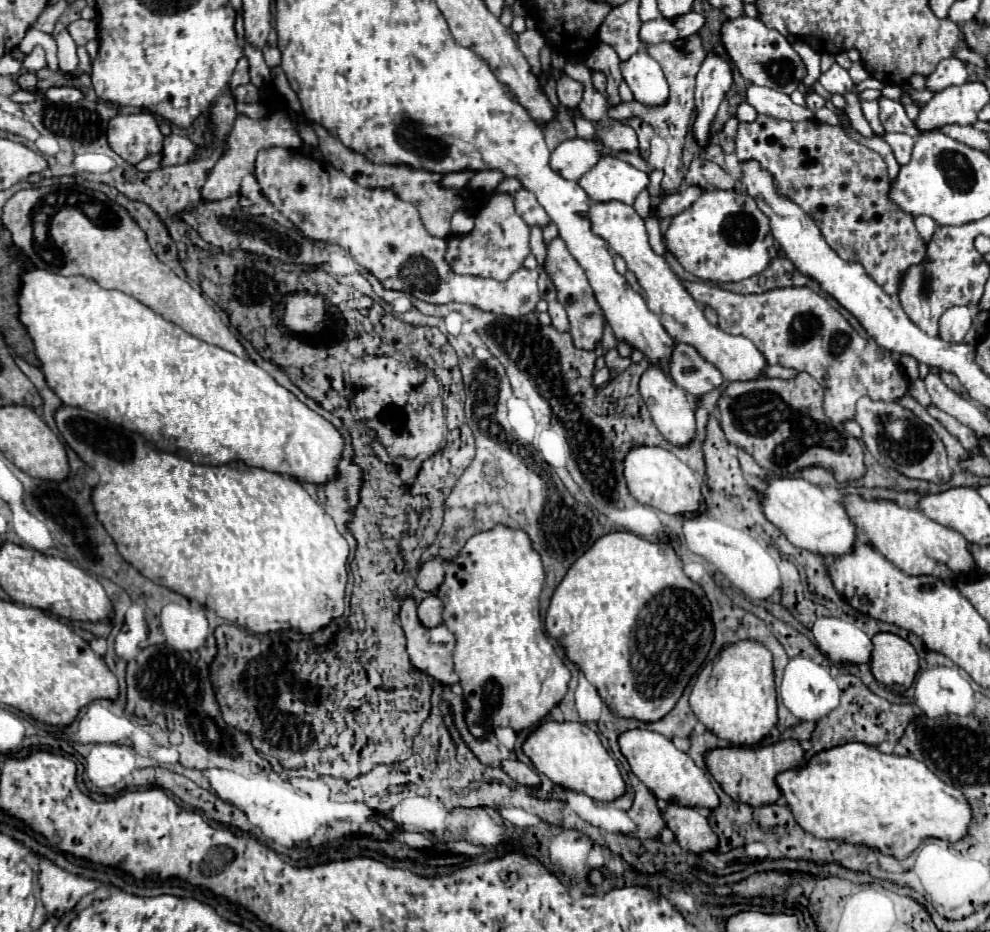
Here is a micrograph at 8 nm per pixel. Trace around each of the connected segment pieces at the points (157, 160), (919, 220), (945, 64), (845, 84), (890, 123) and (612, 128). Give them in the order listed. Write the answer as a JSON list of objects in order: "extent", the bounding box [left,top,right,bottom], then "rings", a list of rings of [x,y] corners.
[{"extent":[136,152,162,172],"rings":[[[162,152],[144,158],[136,168],[142,170],[142,172],[150,172],[150,170],[156,170],[156,168],[160,168],[160,166],[162,166]]]},{"extent":[914,216,938,244],"rings":[[[916,216],[914,218],[914,224],[916,224],[916,230],[920,232],[920,236],[926,240],[926,244],[932,240],[938,224],[930,218],[930,216]]]},{"extent":[926,58,968,92],"rings":[[[946,58],[926,78],[926,88],[928,90],[934,90],[934,92],[940,92],[940,90],[944,90],[948,86],[962,84],[966,80],[968,80],[968,70],[966,70],[964,62],[958,60],[958,58]]]},{"extent":[818,64,884,94],"rings":[[[832,64],[832,68],[830,68],[828,72],[824,72],[818,82],[820,82],[830,94],[848,94],[848,92],[856,92],[856,94],[858,94],[858,92],[862,92],[862,90],[866,90],[866,88],[878,88],[878,90],[884,88],[884,84],[878,82],[876,78],[868,78],[868,80],[856,84],[856,82],[848,76],[848,70],[840,68],[838,64]]]},{"extent":[878,96,912,134],"rings":[[[880,96],[878,104],[880,104],[880,122],[886,132],[904,132],[904,134],[910,132],[912,120],[906,116],[906,110],[900,102]]]},{"extent":[596,116,638,152],"rings":[[[604,116],[602,120],[596,122],[596,136],[602,140],[604,146],[612,150],[626,150],[626,152],[638,150],[636,130],[626,122],[618,122],[614,118]]]}]

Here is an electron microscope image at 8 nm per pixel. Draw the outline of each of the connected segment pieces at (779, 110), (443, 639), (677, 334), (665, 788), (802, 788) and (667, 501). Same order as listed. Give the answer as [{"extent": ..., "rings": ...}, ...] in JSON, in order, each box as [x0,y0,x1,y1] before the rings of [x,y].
[{"extent":[746,86,840,124],"rings":[[[748,86],[746,102],[756,108],[758,114],[774,116],[780,120],[818,120],[824,124],[840,124],[836,114],[826,106],[820,110],[810,110],[806,106],[798,106],[790,100],[788,94],[778,92],[766,86]]]},{"extent":[400,598,458,684],"rings":[[[406,598],[402,602],[402,608],[400,608],[400,626],[402,626],[402,630],[406,634],[406,640],[408,640],[406,650],[408,650],[410,664],[416,670],[432,676],[434,680],[438,680],[442,684],[458,684],[458,676],[456,676],[456,672],[452,668],[452,650],[454,650],[454,644],[456,644],[454,634],[444,624],[440,624],[436,628],[422,626],[418,616],[416,616],[416,604],[414,604],[412,598]]]},{"extent":[588,202,768,382],"rings":[[[602,202],[602,204],[592,204],[588,212],[588,220],[592,222],[592,230],[602,236],[610,248],[620,254],[628,270],[632,270],[640,282],[640,286],[646,292],[646,302],[648,308],[660,318],[662,326],[668,330],[668,334],[676,342],[684,342],[694,346],[708,362],[712,362],[722,376],[728,382],[734,380],[754,380],[762,376],[764,366],[768,364],[766,358],[760,354],[760,350],[744,336],[732,336],[720,330],[718,326],[712,326],[706,318],[702,308],[694,302],[694,298],[682,288],[680,278],[672,272],[672,268],[666,264],[664,256],[658,256],[652,246],[648,244],[648,234],[644,228],[642,218],[636,214],[636,210],[624,202]]]},{"extent":[618,730,718,808],"rings":[[[626,730],[618,736],[618,746],[624,754],[624,758],[630,764],[630,770],[650,788],[650,792],[666,802],[674,800],[680,802],[682,806],[704,806],[704,808],[716,808],[718,806],[718,796],[702,768],[694,764],[694,760],[678,750],[672,740],[666,736],[652,732],[652,730]]]},{"extent":[776,742,970,860],"rings":[[[862,742],[822,750],[804,766],[780,772],[776,784],[796,822],[806,832],[816,838],[872,846],[900,860],[928,836],[948,842],[964,838],[970,822],[970,806],[964,794],[944,784],[924,762],[882,754],[876,746]]]},{"extent":[624,444,702,516],"rings":[[[644,444],[630,446],[624,458],[624,478],[630,494],[640,504],[652,506],[666,514],[680,516],[684,512],[694,512],[702,502],[702,486],[696,480],[694,472],[686,464],[682,464],[672,452],[660,446],[644,446]]]}]

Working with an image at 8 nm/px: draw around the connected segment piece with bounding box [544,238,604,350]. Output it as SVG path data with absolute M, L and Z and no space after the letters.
M554 238L550 244L546 244L546 260L544 260L544 272L550 276L550 280L556 286L558 302L564 304L570 320L570 334L574 338L574 344L584 350L594 350L596 342L602 338L602 326L604 326L604 314L594 298L594 292L588 284L588 278L580 264L572 258L568 252L564 240Z

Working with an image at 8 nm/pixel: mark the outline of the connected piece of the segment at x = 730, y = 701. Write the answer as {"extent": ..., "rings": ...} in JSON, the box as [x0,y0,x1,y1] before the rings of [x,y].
{"extent":[690,640,778,744],"rings":[[[756,640],[724,646],[716,660],[698,672],[690,692],[690,708],[708,730],[730,744],[758,744],[778,722],[772,654]]]}

